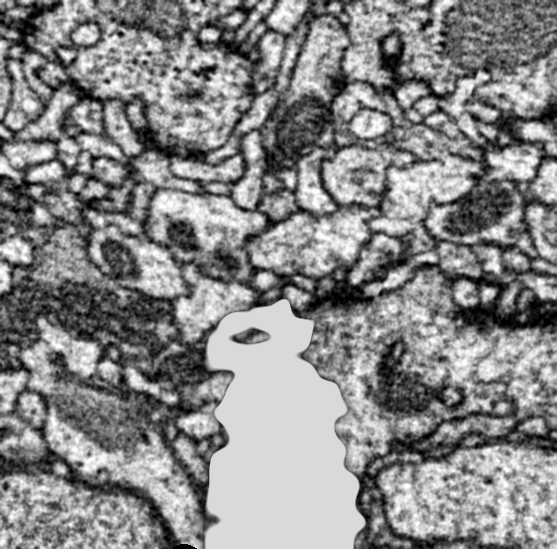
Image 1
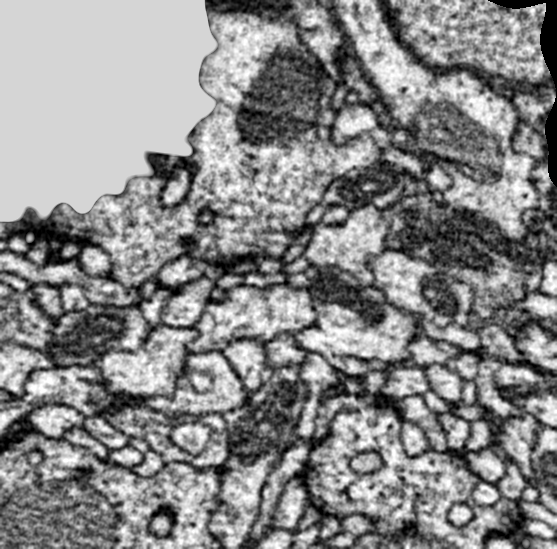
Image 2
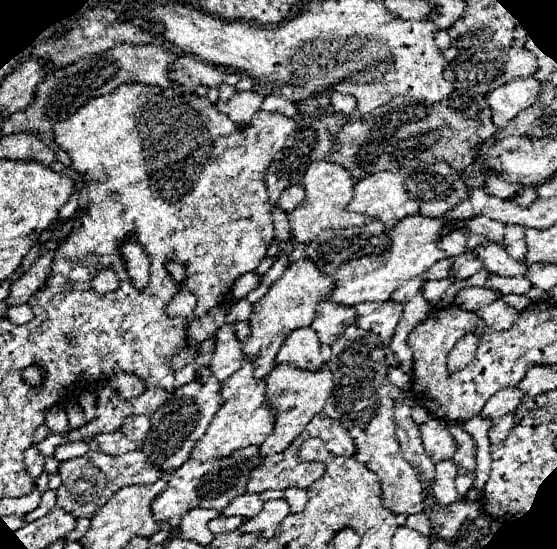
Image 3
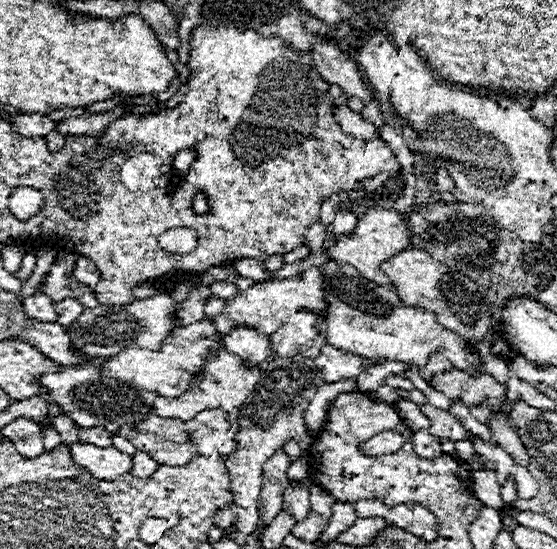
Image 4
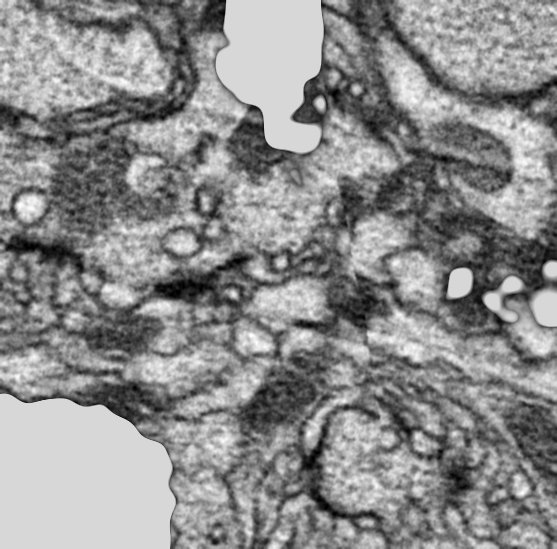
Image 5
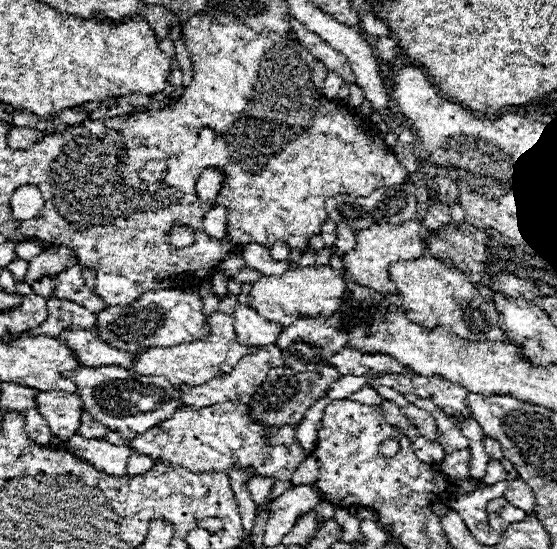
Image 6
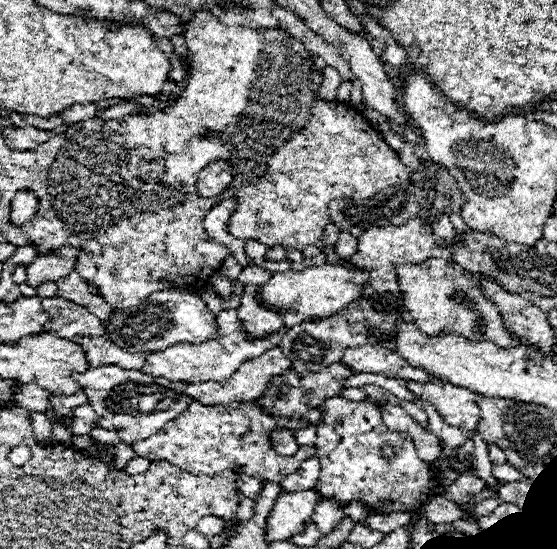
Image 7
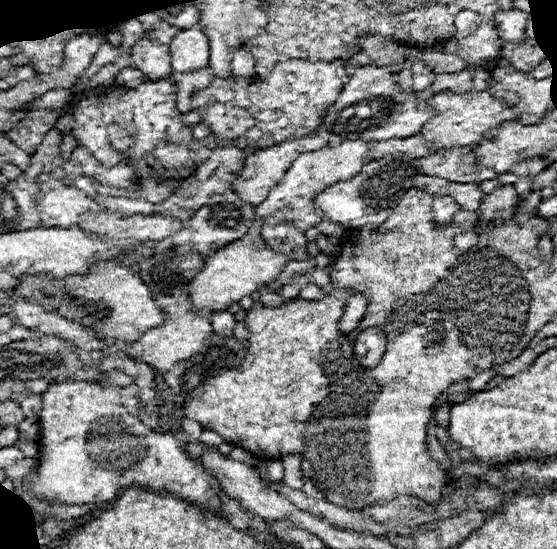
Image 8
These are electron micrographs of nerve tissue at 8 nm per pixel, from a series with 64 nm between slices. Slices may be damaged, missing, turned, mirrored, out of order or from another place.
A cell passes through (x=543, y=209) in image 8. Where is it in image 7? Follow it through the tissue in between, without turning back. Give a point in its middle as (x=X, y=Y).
(x=1, y=253)

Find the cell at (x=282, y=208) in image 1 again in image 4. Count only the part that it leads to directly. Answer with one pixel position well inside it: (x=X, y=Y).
(x=297, y=336)

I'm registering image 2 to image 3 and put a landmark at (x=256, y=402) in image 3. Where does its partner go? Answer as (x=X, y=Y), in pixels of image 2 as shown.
(x=182, y=364)

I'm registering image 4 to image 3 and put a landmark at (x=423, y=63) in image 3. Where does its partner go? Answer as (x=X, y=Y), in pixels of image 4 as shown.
(x=529, y=201)

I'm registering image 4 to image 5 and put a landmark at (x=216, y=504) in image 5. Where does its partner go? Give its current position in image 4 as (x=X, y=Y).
(x=218, y=490)

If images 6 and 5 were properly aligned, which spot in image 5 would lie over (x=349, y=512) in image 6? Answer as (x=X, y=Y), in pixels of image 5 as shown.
(x=350, y=520)

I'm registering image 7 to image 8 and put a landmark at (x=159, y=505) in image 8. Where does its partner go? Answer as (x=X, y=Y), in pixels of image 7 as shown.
(x=466, y=95)

